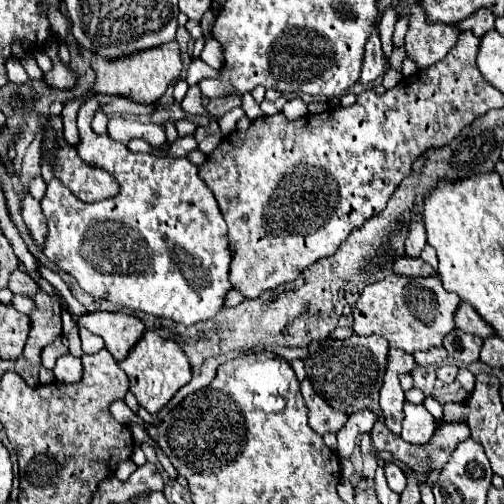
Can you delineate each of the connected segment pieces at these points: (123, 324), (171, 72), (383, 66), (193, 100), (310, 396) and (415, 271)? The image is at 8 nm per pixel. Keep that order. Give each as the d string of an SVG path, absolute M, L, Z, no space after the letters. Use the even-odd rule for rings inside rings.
M110 311L86 313L78 319L78 325L100 335L106 341L106 349L116 361L126 359L130 349L142 339L146 331L144 323L138 317Z
M170 41L166 45L146 49L144 53L134 53L130 57L122 57L116 61L106 61L102 57L94 57L92 69L96 71L94 91L104 91L108 95L126 97L126 99L132 99L142 105L154 105L166 93L168 85L180 77L180 71L182 71L180 45L176 41Z
M374 27L374 33L370 33L370 37L366 41L366 47L364 47L364 63L362 63L360 83L372 83L376 77L386 73L386 69L388 69L388 63L382 55L378 31Z
M192 85L192 87L188 89L188 93L186 93L184 101L180 103L180 105L182 105L182 109L184 109L186 113L192 113L192 115L204 115L204 111L206 111L206 109L202 107L200 97L202 97L202 93L200 93L198 85Z
M304 379L300 383L300 391L304 397L304 403L308 407L308 423L310 427L318 433L338 433L342 429L342 425L346 425L346 413L332 409L322 397L318 397L310 385L308 379Z
M402 257L394 263L394 273L404 277L430 277L430 275L436 275L436 269L426 265L422 259Z

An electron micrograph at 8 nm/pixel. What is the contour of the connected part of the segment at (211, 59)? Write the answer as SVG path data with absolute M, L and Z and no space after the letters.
M208 37L208 39L206 39L206 45L204 45L204 49L202 49L200 59L202 59L204 63L208 63L212 69L222 69L224 51L222 51L220 43L218 43L214 37Z

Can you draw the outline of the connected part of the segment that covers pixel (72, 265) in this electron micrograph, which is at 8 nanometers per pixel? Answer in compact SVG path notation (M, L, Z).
M90 97L78 111L78 131L80 131L80 145L76 147L80 157L86 161L86 163L92 163L92 165L98 165L98 167L104 167L108 173L112 173L116 177L116 181L120 183L120 193L118 197L114 199L108 199L108 201L98 201L98 203L84 203L80 199L76 199L76 195L72 191L68 191L60 181L52 179L50 185L48 185L48 191L42 199L42 211L48 219L48 237L46 237L46 245L44 245L44 255L54 261L62 271L68 271L76 281L78 285L90 293L92 297L96 299L106 299L114 305L122 305L124 309L130 309L130 311L144 311L144 313L150 313L154 317L166 317L166 319L172 319L172 321L178 321L182 325L194 325L198 321L206 321L206 319L212 319L222 307L224 307L224 299L226 299L226 293L232 289L230 285L230 279L228 279L228 269L230 269L230 261L232 261L232 251L228 247L228 227L226 227L226 221L220 213L220 207L212 195L212 191L204 185L204 181L198 177L198 167L188 161L186 157L154 157L150 153L132 153L128 151L128 147L124 143L118 143L118 141L112 141L108 135L96 135L90 127L90 121L96 113L96 109L100 107L98 99L96 97Z

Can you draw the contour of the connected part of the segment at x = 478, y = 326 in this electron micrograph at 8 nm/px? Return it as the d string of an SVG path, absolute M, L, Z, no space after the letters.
M460 301L458 313L456 313L454 321L456 321L456 327L458 327L458 329L468 331L468 333L472 333L472 335L478 335L478 337L482 337L482 339L486 339L486 337L490 337L490 335L494 333L494 329L492 329L492 327L472 309L472 305L466 303L466 301Z

